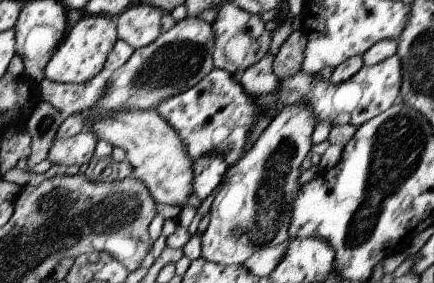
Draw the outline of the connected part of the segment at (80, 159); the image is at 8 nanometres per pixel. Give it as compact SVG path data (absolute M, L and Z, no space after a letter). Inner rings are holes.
M82 130L68 139L54 139L47 158L53 165L64 168L84 165L92 160L98 139L96 133L88 130Z

